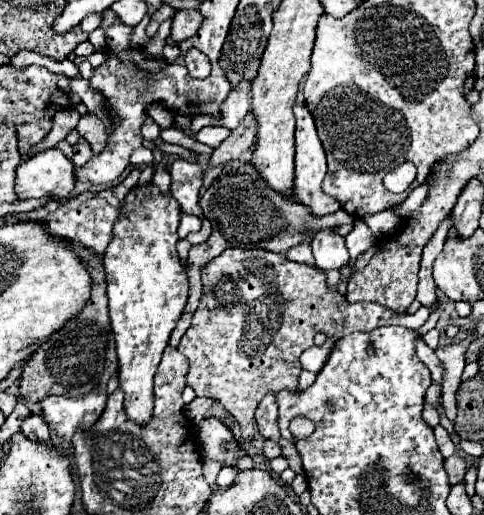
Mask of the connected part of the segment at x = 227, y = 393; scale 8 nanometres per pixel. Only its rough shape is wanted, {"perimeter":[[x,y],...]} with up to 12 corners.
{"perimeter":[[262,248],[202,270],[178,350],[196,396],[252,436],[298,356],[430,314],[350,304],[326,274]]}

